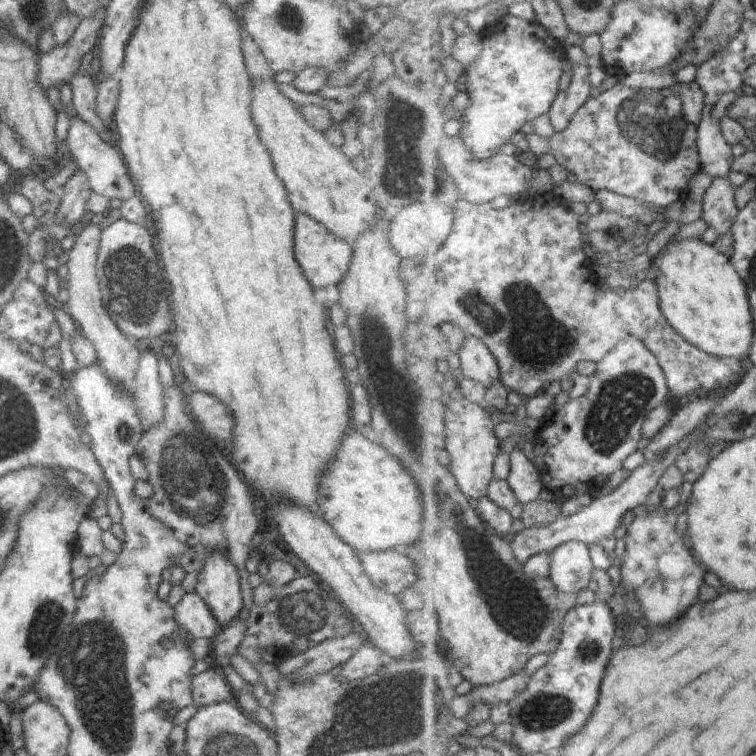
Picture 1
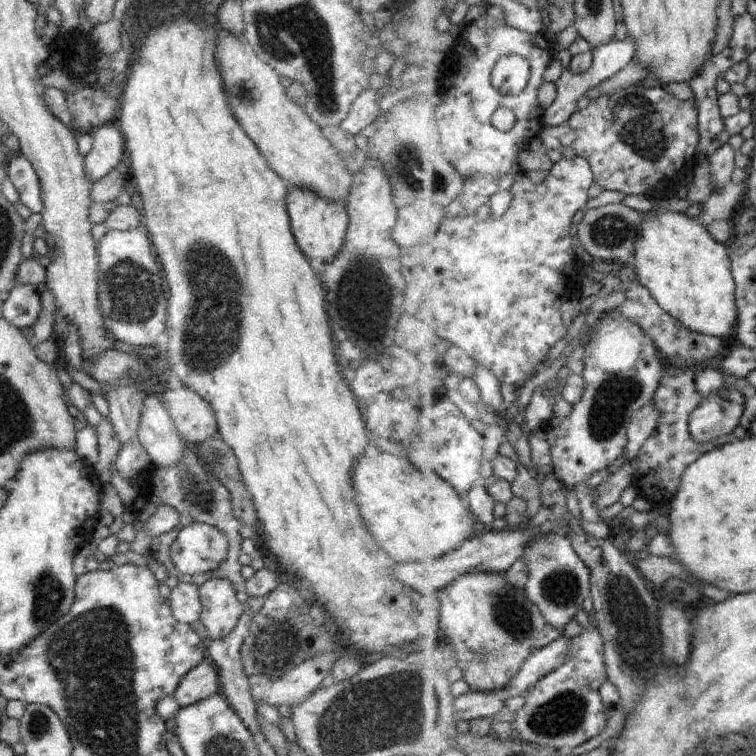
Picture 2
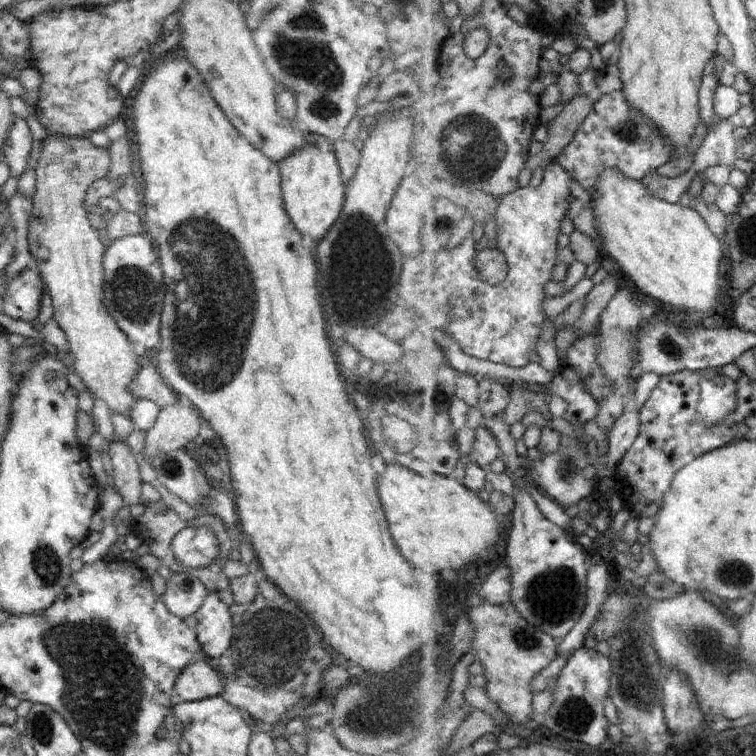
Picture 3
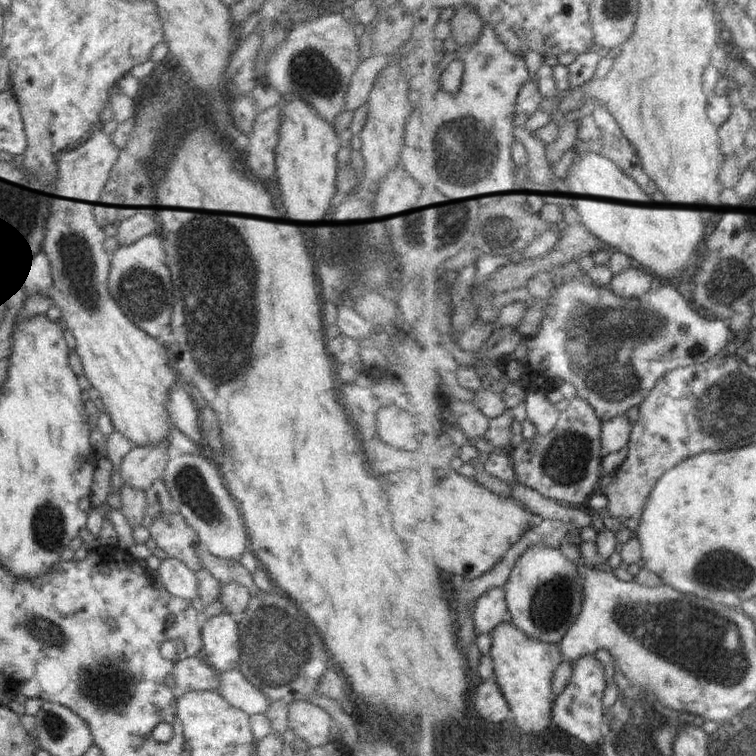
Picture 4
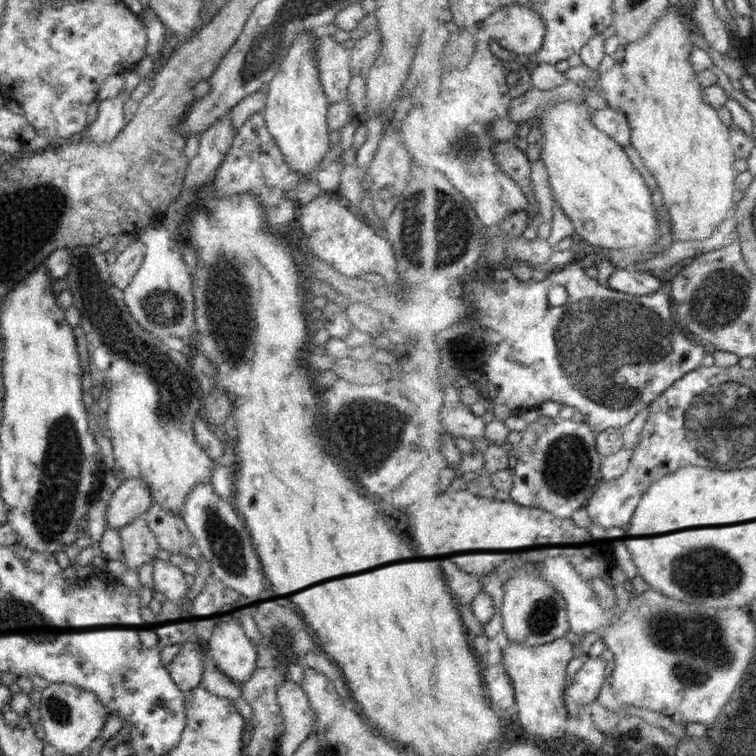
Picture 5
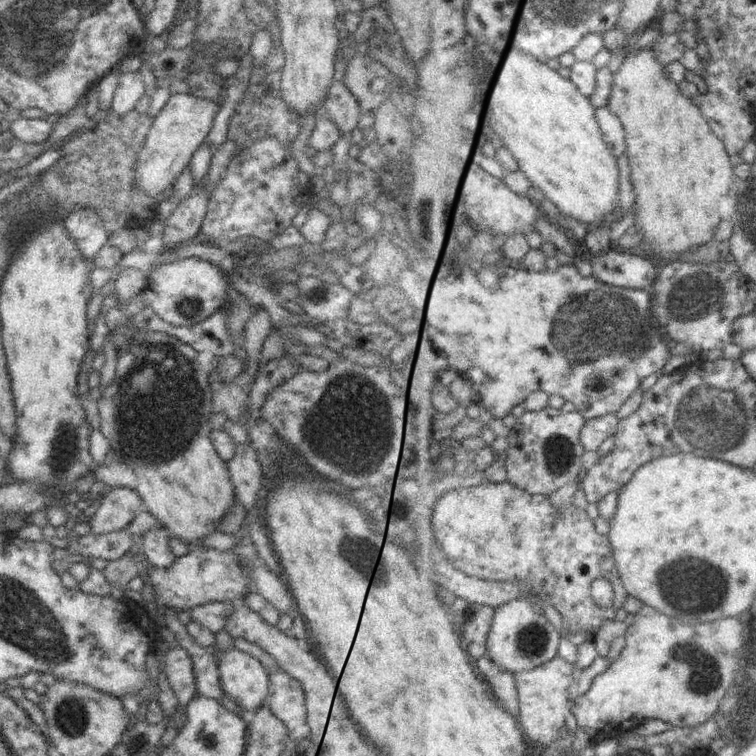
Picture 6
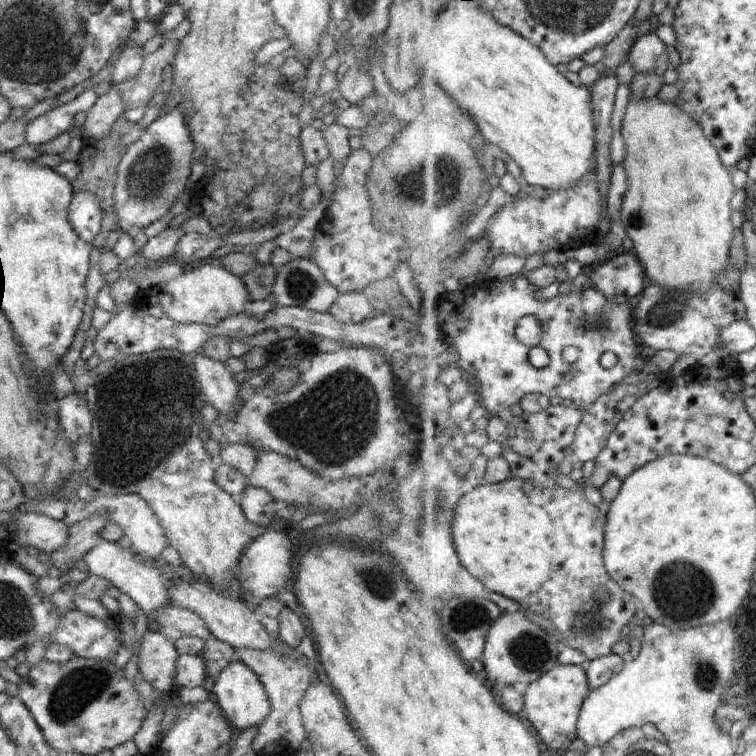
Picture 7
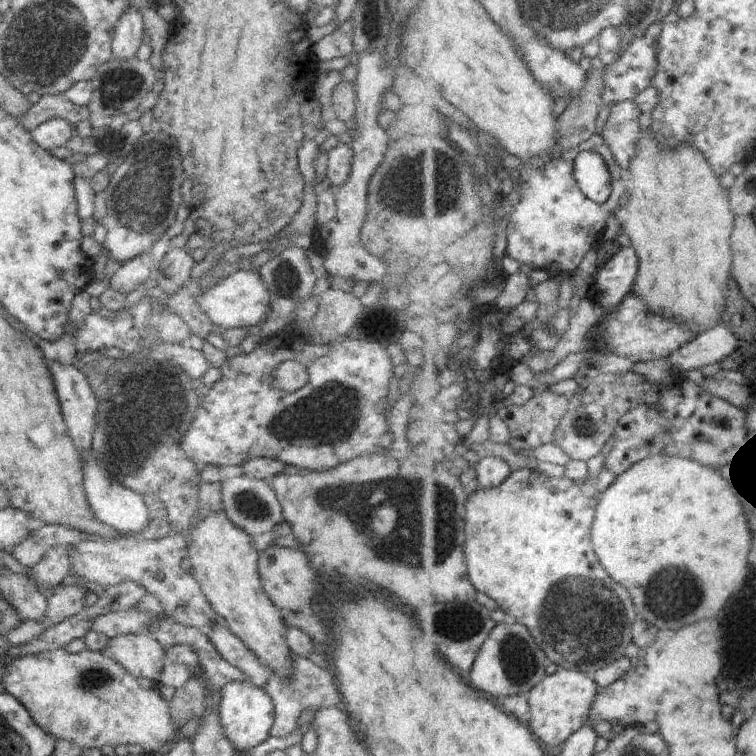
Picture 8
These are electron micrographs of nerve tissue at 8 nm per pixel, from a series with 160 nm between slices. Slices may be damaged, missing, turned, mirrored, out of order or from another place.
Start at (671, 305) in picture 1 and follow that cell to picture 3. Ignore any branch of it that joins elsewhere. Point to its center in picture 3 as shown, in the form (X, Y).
(673, 254)

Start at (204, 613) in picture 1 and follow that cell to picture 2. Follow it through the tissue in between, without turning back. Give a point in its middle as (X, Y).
(186, 608)

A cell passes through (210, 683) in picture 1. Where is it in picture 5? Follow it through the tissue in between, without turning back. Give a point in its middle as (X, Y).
(187, 672)

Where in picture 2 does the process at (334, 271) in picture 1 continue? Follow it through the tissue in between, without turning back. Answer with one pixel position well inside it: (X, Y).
(320, 227)

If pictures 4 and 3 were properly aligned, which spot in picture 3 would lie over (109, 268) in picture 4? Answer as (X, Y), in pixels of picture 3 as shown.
(109, 274)

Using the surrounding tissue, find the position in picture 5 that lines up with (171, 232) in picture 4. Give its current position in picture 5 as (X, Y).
(172, 244)

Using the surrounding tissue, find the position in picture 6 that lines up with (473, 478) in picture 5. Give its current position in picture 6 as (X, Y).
(467, 467)

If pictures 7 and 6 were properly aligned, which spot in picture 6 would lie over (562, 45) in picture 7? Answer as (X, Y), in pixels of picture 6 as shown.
(552, 42)

